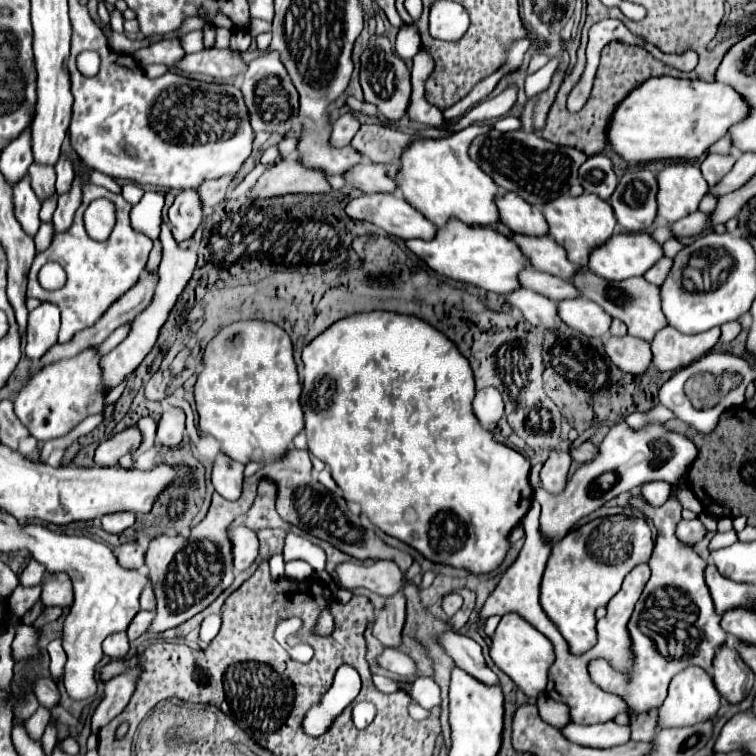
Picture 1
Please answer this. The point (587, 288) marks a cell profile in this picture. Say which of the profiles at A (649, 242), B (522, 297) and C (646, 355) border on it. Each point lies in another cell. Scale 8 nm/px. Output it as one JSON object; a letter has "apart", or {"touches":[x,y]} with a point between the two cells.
{"A":{"touches":[613,280]},"B":"apart","C":{"touches":[639,338]}}

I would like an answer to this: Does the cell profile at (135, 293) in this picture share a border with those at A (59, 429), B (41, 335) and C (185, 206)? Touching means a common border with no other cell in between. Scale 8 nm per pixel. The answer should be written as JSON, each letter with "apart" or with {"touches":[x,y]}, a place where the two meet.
{"A":{"touches":[68,357]},"B":{"touches":[46,353]},"C":"apart"}

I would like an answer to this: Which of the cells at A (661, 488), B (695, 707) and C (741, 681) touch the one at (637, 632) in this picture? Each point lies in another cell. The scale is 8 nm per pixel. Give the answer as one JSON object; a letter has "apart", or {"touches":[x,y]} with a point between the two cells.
{"A":{"touches":[654,506]},"B":{"touches":[676,673]},"C":{"touches":[714,654]}}

